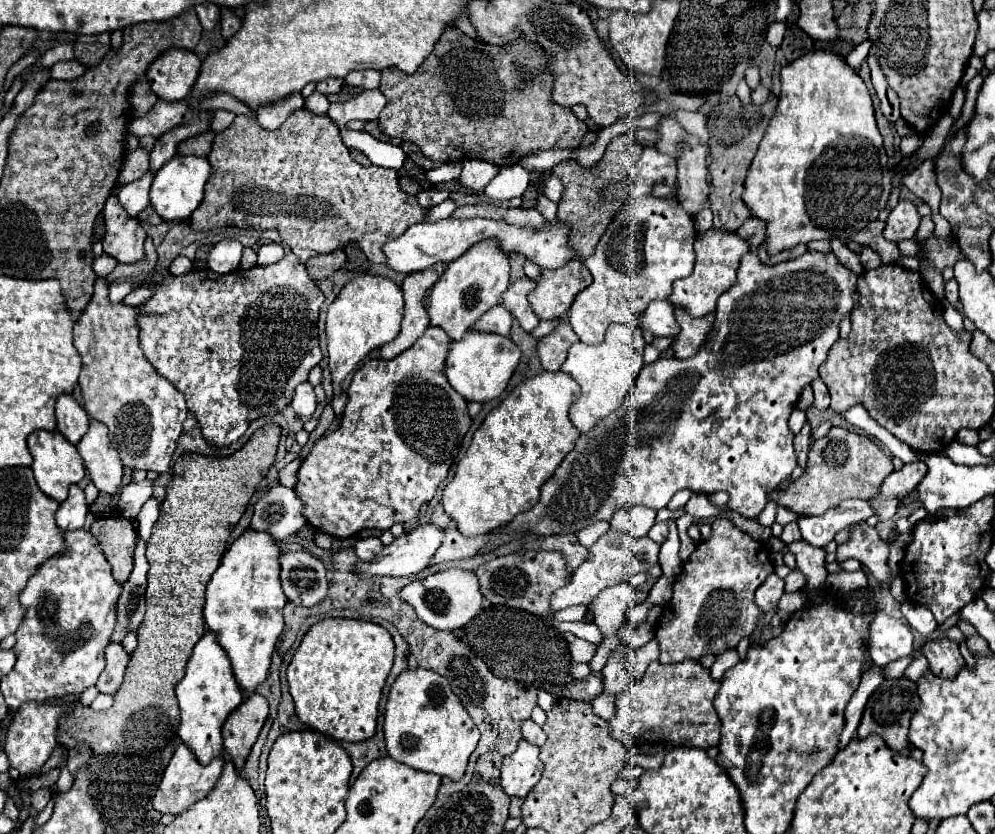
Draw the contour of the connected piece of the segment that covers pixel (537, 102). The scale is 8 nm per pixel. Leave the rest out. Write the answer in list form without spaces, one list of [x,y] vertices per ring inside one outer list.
[[[456,27],[444,29],[434,51],[414,75],[388,67],[382,71],[380,91],[388,99],[380,111],[380,131],[388,137],[410,139],[428,159],[458,163],[466,159],[488,161],[496,167],[516,165],[520,159],[548,149],[574,149],[588,133],[588,127],[570,107],[554,105],[552,85],[556,75],[548,67],[548,55],[536,41],[520,37],[508,45],[490,45],[464,35]]]

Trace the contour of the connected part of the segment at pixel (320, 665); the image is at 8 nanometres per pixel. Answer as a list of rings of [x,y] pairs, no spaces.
[[[324,619],[308,629],[288,665],[290,695],[300,721],[336,741],[366,741],[376,733],[378,705],[394,663],[390,633],[370,621]]]

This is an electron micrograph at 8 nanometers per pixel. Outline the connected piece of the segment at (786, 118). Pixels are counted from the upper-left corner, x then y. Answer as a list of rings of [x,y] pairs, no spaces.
[[[828,49],[810,51],[782,67],[780,81],[776,115],[768,121],[744,185],[744,201],[752,215],[768,221],[768,253],[780,253],[814,239],[844,241],[852,237],[878,219],[878,213],[886,207],[894,177],[888,169],[868,87],[842,55]]]

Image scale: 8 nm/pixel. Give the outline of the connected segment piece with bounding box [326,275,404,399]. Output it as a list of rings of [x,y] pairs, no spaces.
[[[356,277],[348,281],[338,297],[328,307],[326,333],[328,333],[328,367],[332,373],[334,399],[342,395],[342,383],[348,373],[354,371],[360,359],[364,359],[372,349],[382,347],[400,333],[402,321],[402,291],[400,287],[384,277]]]

